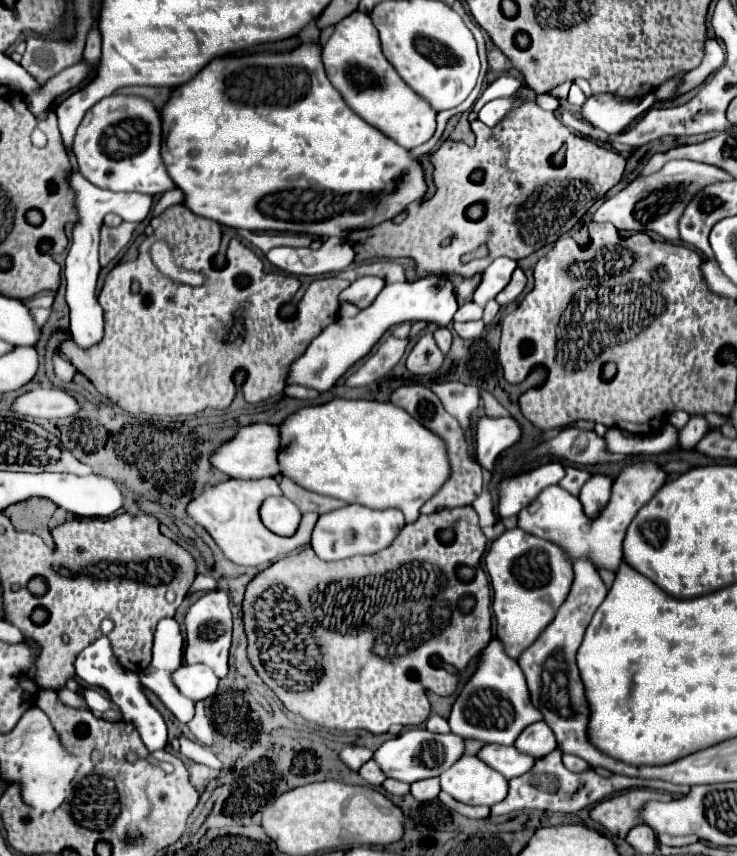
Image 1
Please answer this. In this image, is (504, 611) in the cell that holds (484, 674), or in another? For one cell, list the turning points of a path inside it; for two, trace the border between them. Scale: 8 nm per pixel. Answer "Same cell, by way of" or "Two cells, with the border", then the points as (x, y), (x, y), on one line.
Two cells, with the border (496, 636), (503, 642), (505, 653), (509, 655), (509, 657), (512, 657), (513, 659), (517, 660)

